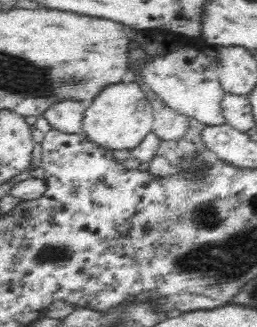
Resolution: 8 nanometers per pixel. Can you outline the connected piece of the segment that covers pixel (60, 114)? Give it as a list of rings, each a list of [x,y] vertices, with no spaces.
[[[73,98],[50,104],[41,116],[49,121],[53,129],[66,133],[81,133],[88,102]]]

